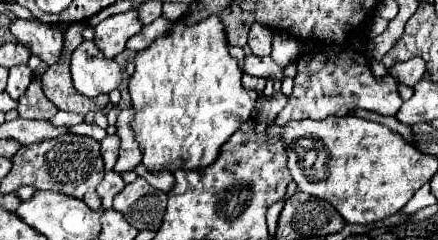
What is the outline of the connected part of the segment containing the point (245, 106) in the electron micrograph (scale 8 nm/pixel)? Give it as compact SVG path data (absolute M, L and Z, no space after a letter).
M208 17L194 25L186 25L182 19L174 21L166 35L158 37L148 49L136 53L134 65L134 75L128 79L128 93L136 111L130 127L144 153L142 163L152 171L168 169L174 173L176 169L198 169L210 165L218 157L226 139L252 115L258 99L256 91L242 87L242 71L238 69L236 59L228 53L226 27L218 17Z

